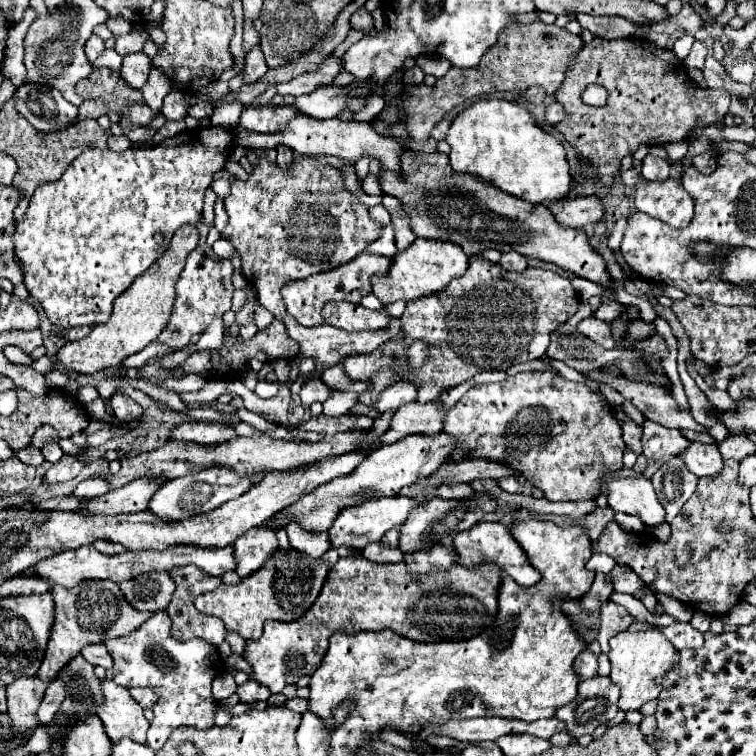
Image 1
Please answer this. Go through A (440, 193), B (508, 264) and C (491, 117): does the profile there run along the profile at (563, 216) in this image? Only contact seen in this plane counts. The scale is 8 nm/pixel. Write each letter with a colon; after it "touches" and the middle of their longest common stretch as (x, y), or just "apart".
A: touches (558, 222)
B: apart
C: touches (559, 199)

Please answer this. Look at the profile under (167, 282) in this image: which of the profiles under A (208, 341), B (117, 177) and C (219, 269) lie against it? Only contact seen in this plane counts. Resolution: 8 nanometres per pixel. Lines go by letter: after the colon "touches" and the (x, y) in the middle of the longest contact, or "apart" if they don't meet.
A: apart
B: touches (140, 274)
C: touches (174, 293)

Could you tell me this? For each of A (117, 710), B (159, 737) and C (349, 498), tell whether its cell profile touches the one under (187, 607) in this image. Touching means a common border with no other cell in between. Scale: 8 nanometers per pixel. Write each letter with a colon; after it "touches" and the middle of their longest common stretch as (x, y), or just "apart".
A: apart
B: touches (190, 638)
C: apart

